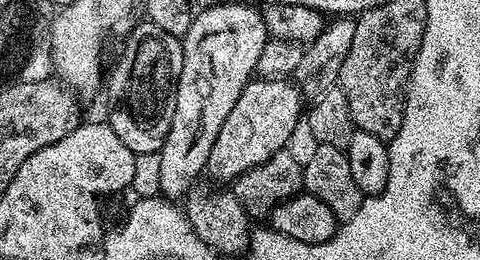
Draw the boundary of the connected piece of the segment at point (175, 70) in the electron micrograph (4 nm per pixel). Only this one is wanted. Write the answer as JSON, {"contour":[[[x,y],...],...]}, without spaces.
{"contour":[[[149,21],[138,23],[130,31],[114,72],[109,72],[106,99],[110,102],[110,128],[132,149],[135,157],[156,155],[161,151],[172,125],[174,98],[181,73],[182,40],[169,35]]]}

